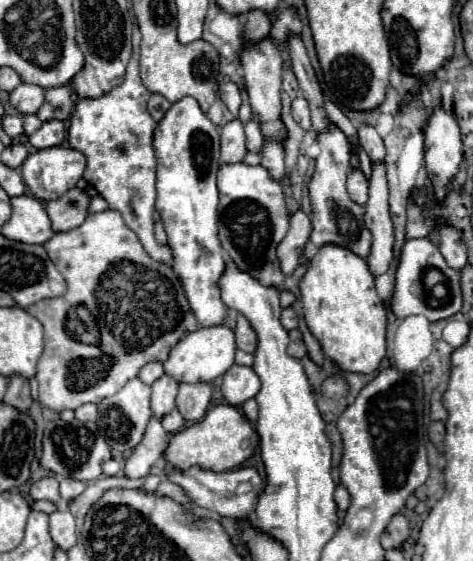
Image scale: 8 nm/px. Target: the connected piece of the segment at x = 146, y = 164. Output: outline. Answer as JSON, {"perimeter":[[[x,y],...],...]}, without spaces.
{"perimeter":[[[134,26],[132,34],[132,58],[126,68],[124,82],[110,94],[98,100],[78,100],[76,110],[70,118],[68,142],[72,148],[86,156],[84,178],[106,198],[112,210],[118,210],[128,228],[132,228],[144,250],[158,262],[170,264],[174,258],[162,258],[162,246],[154,236],[154,198],[156,198],[156,158],[152,150],[154,118],[146,110],[150,90],[140,80],[140,32]]]}

